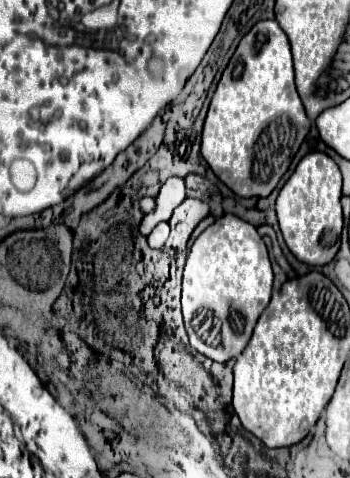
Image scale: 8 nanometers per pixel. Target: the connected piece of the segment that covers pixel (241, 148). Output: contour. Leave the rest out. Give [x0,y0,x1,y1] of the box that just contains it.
[201,21,311,197]

